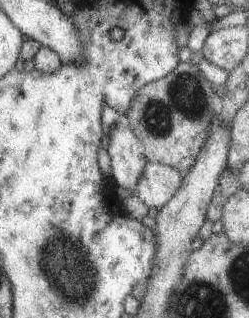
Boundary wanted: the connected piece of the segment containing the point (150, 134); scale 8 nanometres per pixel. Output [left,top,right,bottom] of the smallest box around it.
[125,61,216,174]

